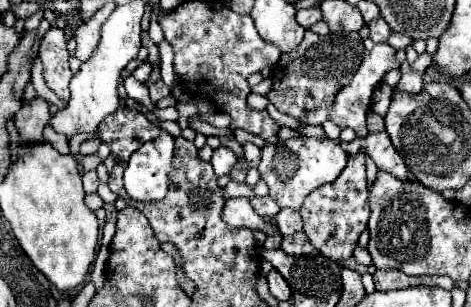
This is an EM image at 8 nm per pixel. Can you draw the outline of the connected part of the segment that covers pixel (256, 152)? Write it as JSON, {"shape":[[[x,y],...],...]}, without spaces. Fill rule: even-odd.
{"shape":[[[251,142],[245,143],[244,148],[244,157],[248,162],[250,168],[257,168],[261,161],[261,150],[259,147],[254,145]]]}

